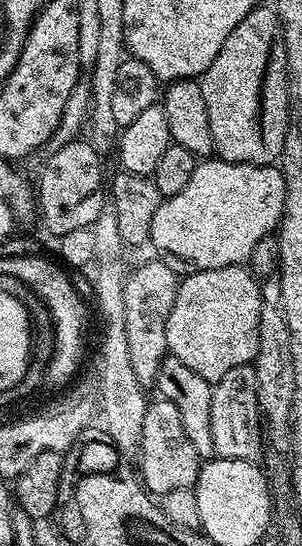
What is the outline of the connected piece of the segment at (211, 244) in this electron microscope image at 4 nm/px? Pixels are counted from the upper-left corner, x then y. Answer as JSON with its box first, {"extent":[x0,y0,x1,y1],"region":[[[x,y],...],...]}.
{"extent":[149,157,286,277],"region":[[[217,157],[207,158],[195,166],[188,185],[184,185],[180,193],[163,198],[156,209],[156,217],[152,217],[149,246],[155,247],[162,262],[182,277],[194,271],[245,264],[256,243],[271,234],[282,220],[285,189],[286,182],[277,166],[257,167],[247,163],[229,163]]]}

